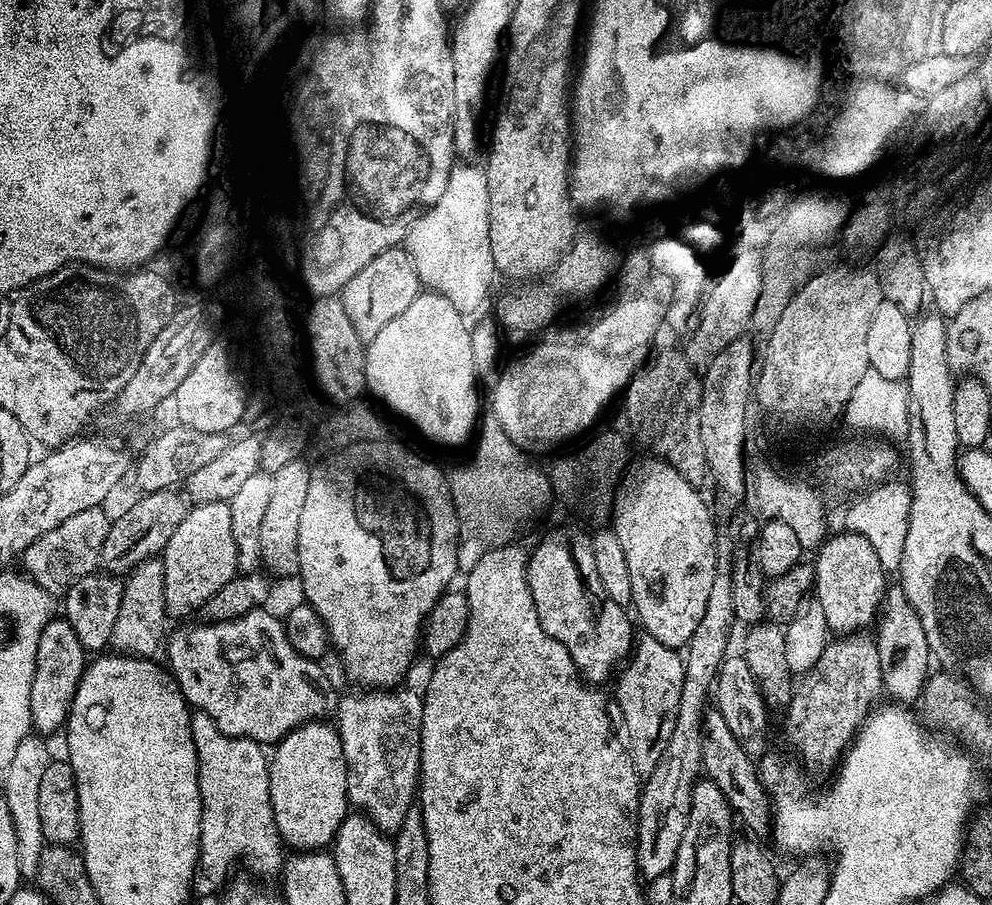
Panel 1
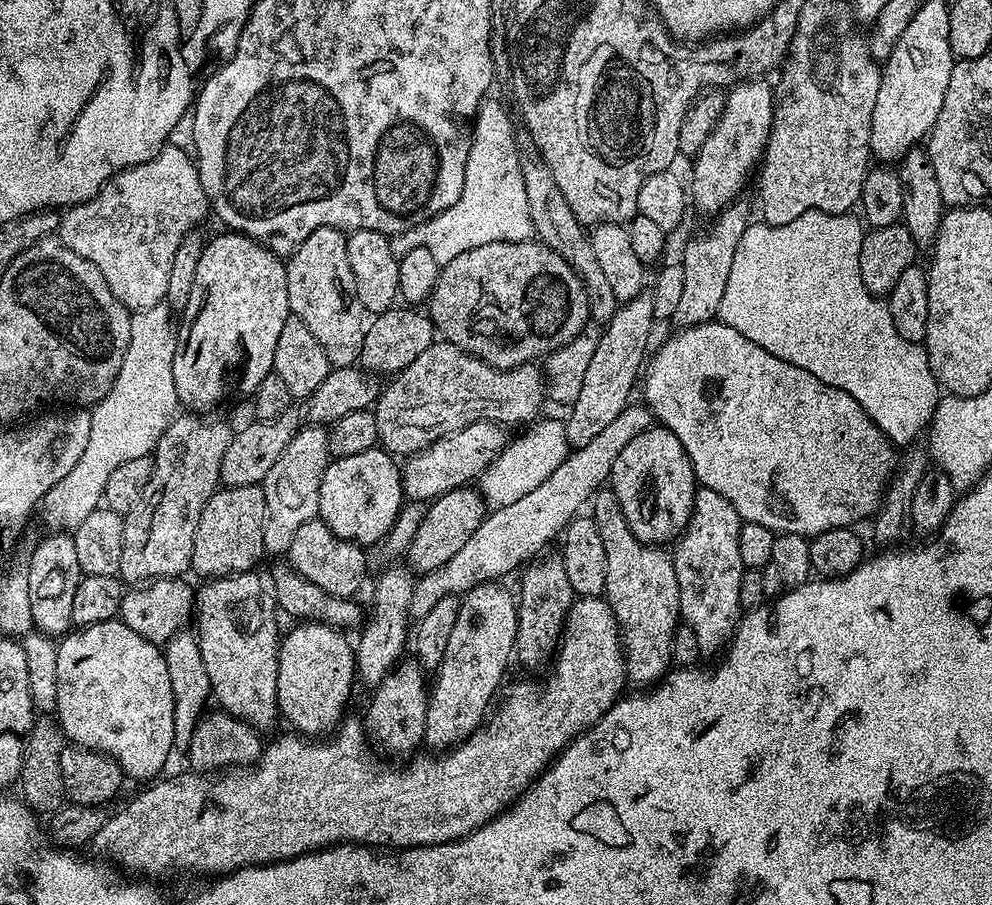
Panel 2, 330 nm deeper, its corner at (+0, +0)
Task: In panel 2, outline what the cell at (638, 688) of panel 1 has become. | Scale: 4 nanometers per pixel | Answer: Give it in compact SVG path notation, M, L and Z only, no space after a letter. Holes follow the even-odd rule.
M611 487L600 488L590 500L590 515L596 521L598 534L606 546L606 586L604 596L612 608L614 618L620 627L620 643L624 646L624 670L629 685L652 686L664 679L673 667L672 639L681 623L680 595L678 594L678 574L672 565L672 557L663 547L642 542L630 530L626 514L618 506L618 498Z

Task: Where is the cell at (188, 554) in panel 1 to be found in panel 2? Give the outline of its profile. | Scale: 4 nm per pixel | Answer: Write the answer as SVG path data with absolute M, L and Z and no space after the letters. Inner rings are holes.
M251 484L250 486L238 486L237 488L223 487L211 496L210 502L202 510L194 534L194 549L191 555L192 567L194 572L204 576L202 578L216 579L232 575L240 575L243 572L253 571L260 556L263 557L264 551L264 520L267 516L265 510L265 494L261 485Z

